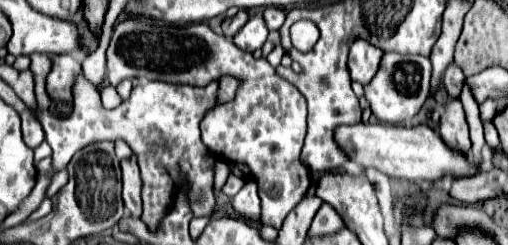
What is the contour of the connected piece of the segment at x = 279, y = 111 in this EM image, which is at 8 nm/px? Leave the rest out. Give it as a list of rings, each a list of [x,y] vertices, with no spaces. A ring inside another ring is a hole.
[[[127,17],[121,21],[111,37],[107,49],[107,79],[117,87],[123,79],[149,79],[149,81],[169,81],[169,83],[191,83],[207,85],[223,75],[233,75],[241,79],[241,87],[233,99],[233,109],[211,109],[201,121],[201,137],[209,151],[225,161],[241,161],[251,169],[251,177],[259,185],[261,197],[261,223],[275,229],[281,227],[287,213],[301,201],[311,185],[311,173],[299,161],[303,139],[307,133],[307,103],[305,97],[285,79],[281,79],[267,59],[255,59],[251,53],[241,51],[231,39],[217,35],[205,23],[193,23],[189,27],[149,23],[139,17]]]

